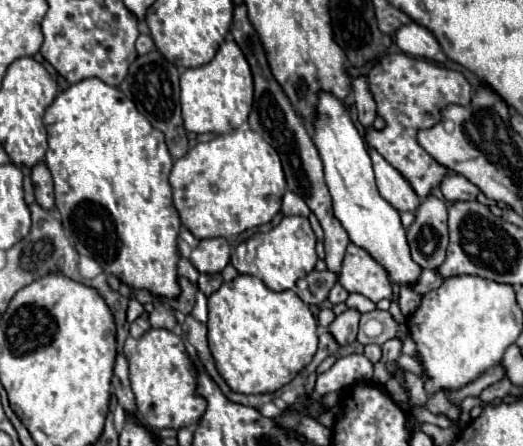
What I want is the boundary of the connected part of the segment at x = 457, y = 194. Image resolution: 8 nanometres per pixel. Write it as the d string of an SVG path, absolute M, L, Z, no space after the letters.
M451 173L441 181L441 193L447 201L475 201L475 197L479 195L479 187L463 175Z

